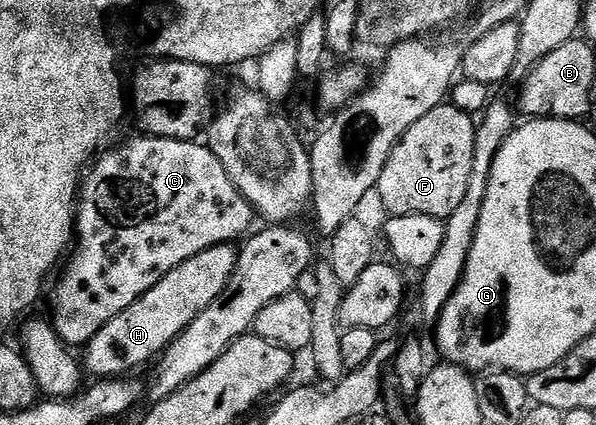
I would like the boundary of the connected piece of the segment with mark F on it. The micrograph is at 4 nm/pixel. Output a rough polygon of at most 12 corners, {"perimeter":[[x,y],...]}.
{"perimeter":[[445,103],[402,135],[375,192],[446,219],[474,171],[473,114]]}

